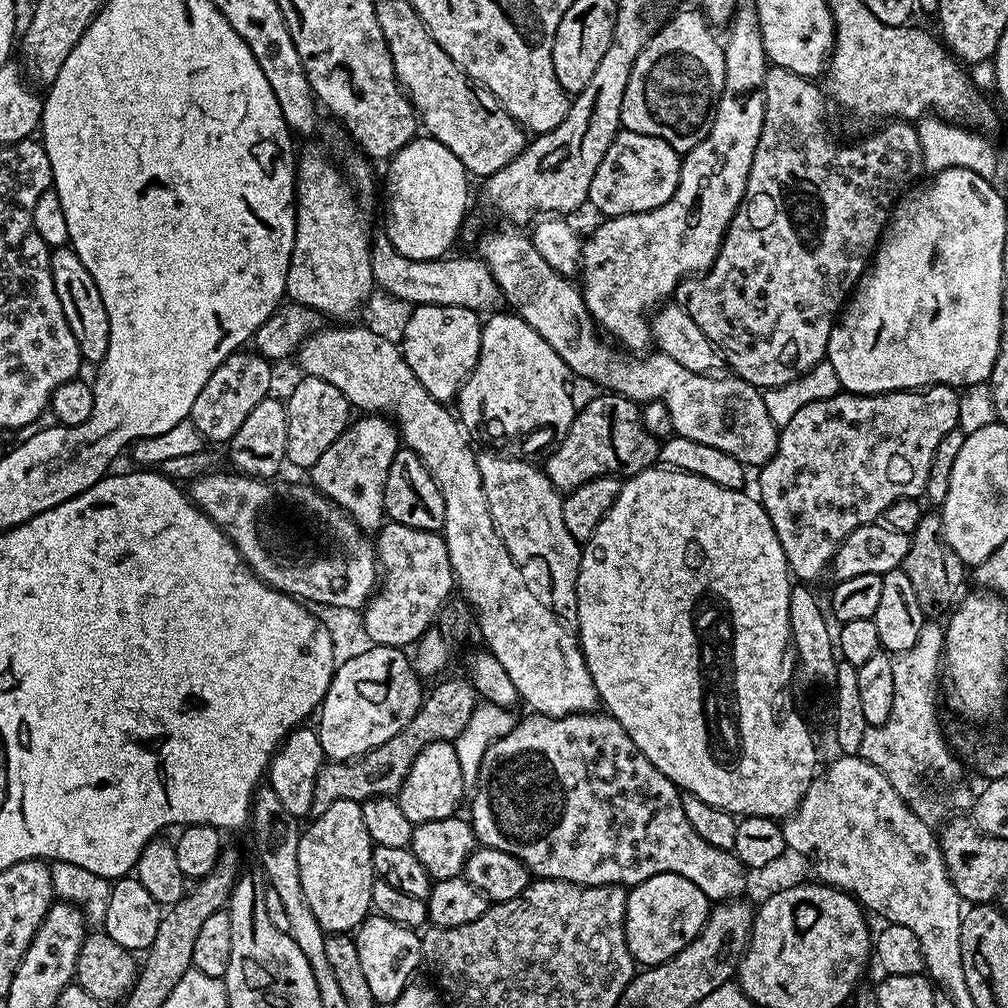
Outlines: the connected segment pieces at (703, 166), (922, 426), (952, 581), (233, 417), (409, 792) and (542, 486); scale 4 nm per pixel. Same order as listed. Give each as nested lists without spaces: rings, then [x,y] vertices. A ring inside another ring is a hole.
[[[741,3],[732,16],[732,23],[727,25],[726,32],[728,41],[725,39],[722,44],[726,78],[722,94],[716,103],[710,134],[706,134],[706,138],[698,142],[698,146],[683,153],[678,186],[672,197],[649,212],[631,212],[625,216],[601,219],[601,224],[586,236],[580,249],[578,287],[586,310],[603,331],[605,328],[610,335],[617,336],[628,347],[625,349],[636,354],[643,353],[647,349],[644,347],[653,343],[650,327],[650,313],[653,309],[663,305],[675,293],[681,280],[707,272],[708,267],[716,260],[720,243],[728,233],[728,224],[744,197],[750,178],[750,166],[754,162],[754,150],[758,150],[766,106],[764,79],[770,61],[764,52],[764,39],[760,33],[755,7],[751,3]]]
[[[933,384],[923,390],[905,390],[883,394],[841,391],[825,400],[810,402],[806,406],[802,406],[802,410],[798,410],[798,414],[794,414],[794,418],[790,418],[790,422],[783,424],[779,429],[780,441],[776,447],[776,453],[759,469],[760,492],[758,491],[758,499],[778,534],[778,542],[782,542],[782,550],[788,559],[789,573],[797,581],[812,582],[808,580],[816,580],[823,572],[827,573],[836,556],[836,549],[849,534],[858,530],[858,526],[877,523],[883,517],[885,510],[894,502],[924,496],[926,478],[930,474],[930,462],[934,462],[934,450],[938,450],[938,442],[942,442],[942,438],[946,438],[946,434],[950,434],[950,430],[958,427],[959,401],[957,389],[946,384]]]
[[[921,515],[918,526],[910,533],[908,553],[902,567],[906,578],[910,578],[914,594],[918,594],[918,602],[926,614],[940,614],[936,612],[943,608],[951,609],[954,601],[961,595],[960,587],[964,584],[964,576],[966,580],[966,566],[944,540],[939,515]]]
[[[237,350],[225,358],[222,366],[210,374],[206,386],[202,386],[202,394],[194,398],[192,424],[200,431],[205,441],[223,445],[238,434],[242,422],[258,406],[258,402],[269,399],[272,388],[273,365],[265,360],[263,356],[252,350]],[[249,351],[249,352],[248,352]]]
[[[443,740],[426,746],[414,758],[400,787],[398,799],[402,806],[402,814],[412,820],[413,825],[425,824],[428,820],[445,820],[447,816],[457,815],[460,795],[464,792],[464,772],[460,769],[462,757],[456,752],[455,743]]]
[[[504,460],[500,464],[500,476],[496,484],[485,483],[484,493],[494,526],[510,554],[518,562],[541,560],[548,567],[552,579],[552,600],[550,607],[557,617],[575,617],[576,583],[580,569],[581,541],[566,530],[562,522],[564,496],[550,482],[547,471],[531,468],[520,460]]]

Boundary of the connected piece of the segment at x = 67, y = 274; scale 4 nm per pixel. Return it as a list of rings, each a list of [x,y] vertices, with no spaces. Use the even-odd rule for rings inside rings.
[[[71,246],[53,247],[50,252],[50,270],[54,278],[54,290],[58,290],[58,302],[62,302],[62,314],[66,314],[66,322],[70,322],[70,334],[80,347],[80,355],[92,366],[98,366],[106,358],[106,350],[110,346],[110,318],[106,314],[106,306],[102,302],[102,294],[90,278],[90,270],[82,266],[82,258]]]

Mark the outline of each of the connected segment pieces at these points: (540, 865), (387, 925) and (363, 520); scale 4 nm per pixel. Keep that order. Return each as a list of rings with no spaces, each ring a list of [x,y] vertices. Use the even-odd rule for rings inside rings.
[[[603,711],[576,712],[573,716],[528,714],[521,724],[520,721],[513,723],[512,729],[505,736],[495,740],[490,750],[486,750],[486,754],[479,757],[478,764],[480,764],[480,781],[477,782],[476,793],[472,796],[472,816],[470,815],[475,839],[485,848],[497,848],[518,857],[520,862],[528,867],[533,877],[565,880],[566,883],[599,888],[601,886],[635,886],[660,872],[673,872],[694,882],[694,886],[698,886],[698,890],[702,890],[702,894],[712,902],[731,902],[745,895],[743,892],[748,880],[743,876],[745,873],[735,852],[710,846],[696,833],[694,826],[690,826],[684,813],[684,807],[680,801],[681,789],[677,788],[676,783],[670,778],[666,778],[666,774],[659,772],[640,753],[638,746],[634,746],[634,742],[628,737],[626,730],[622,730],[619,722]]]
[[[379,914],[369,915],[355,933],[358,962],[362,966],[362,974],[366,974],[366,986],[370,986],[370,994],[377,1005],[395,1005],[408,985],[413,983],[416,967],[422,964],[421,937],[413,929],[396,924]]]
[[[364,414],[361,420],[353,419],[344,432],[334,443],[314,462],[310,469],[310,483],[312,487],[321,492],[328,500],[349,513],[363,531],[368,534],[375,533],[385,523],[384,515],[384,487],[386,474],[390,470],[390,462],[394,462],[394,454],[401,447],[402,441],[398,435],[398,428],[391,419],[380,414]]]

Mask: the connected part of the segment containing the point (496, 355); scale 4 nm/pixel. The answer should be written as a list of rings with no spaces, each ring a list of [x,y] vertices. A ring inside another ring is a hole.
[[[508,310],[503,311],[497,311],[492,314],[497,316],[489,315],[483,321],[478,362],[460,388],[460,394],[454,401],[454,408],[457,408],[455,411],[465,429],[485,432],[496,440],[520,440],[516,444],[520,452],[532,452],[535,448],[551,449],[567,434],[578,411],[577,405],[572,405],[572,392],[568,389],[570,369],[552,349],[550,342],[546,342],[546,338],[538,334],[538,330],[530,327],[521,316]]]

